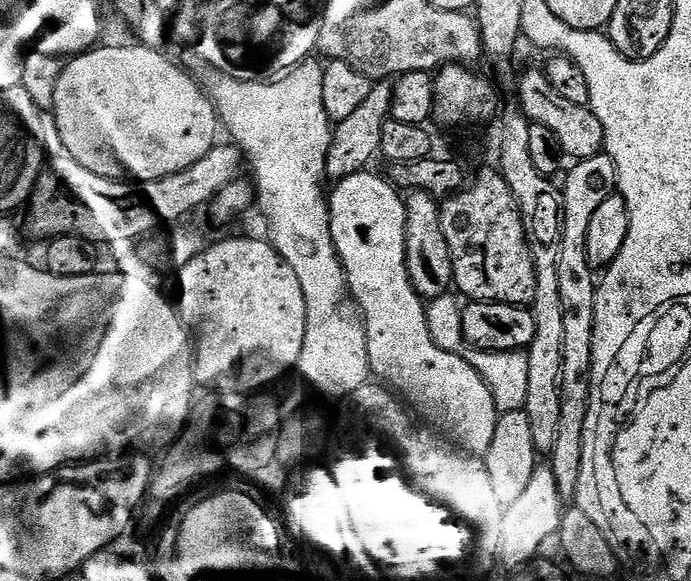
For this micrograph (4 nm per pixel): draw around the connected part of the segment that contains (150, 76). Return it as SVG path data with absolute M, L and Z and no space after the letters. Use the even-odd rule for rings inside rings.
M131 42L125 48L100 48L93 47L91 50L73 56L64 64L64 72L58 78L58 90L54 90L54 102L52 103L51 115L56 115L56 132L60 135L60 140L64 143L63 151L67 155L73 156L78 163L86 166L86 170L94 170L94 174L102 174L113 178L119 177L120 164L129 172L133 181L137 180L161 180L170 174L185 172L194 162L206 158L212 148L217 147L216 128L218 132L218 113L215 104L212 103L207 92L199 83L196 84L175 64L172 60L167 60L163 51L146 48L139 42Z

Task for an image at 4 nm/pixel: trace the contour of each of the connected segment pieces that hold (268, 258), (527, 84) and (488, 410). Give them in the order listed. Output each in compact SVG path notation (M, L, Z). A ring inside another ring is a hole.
M267 239L209 243L190 262L179 265L178 272L178 311L194 337L196 382L201 389L256 394L295 369L302 354L302 342L306 342L306 298L302 298L298 274L290 270L279 250Z
M536 70L536 72L528 72L523 76L524 73L518 80L518 85L520 84L519 103L533 124L541 124L554 134L554 138L561 144L561 150L565 157L573 156L571 159L579 162L589 160L604 152L602 122L598 122L598 118L587 104L566 102L566 98L554 94L543 71Z
M372 170L355 172L339 181L333 187L336 188L333 192L331 189L328 202L330 234L334 238L336 252L340 255L344 274L348 277L351 299L362 317L364 332L368 336L368 366L371 375L387 385L393 393L403 397L413 409L416 407L434 427L453 436L463 451L486 454L490 450L490 442L494 442L494 426L498 419L494 394L490 394L490 386L480 377L480 371L470 366L470 362L466 362L456 352L442 350L442 346L434 342L425 301L411 284L407 270L405 197L395 184L385 177L384 180L375 176Z

